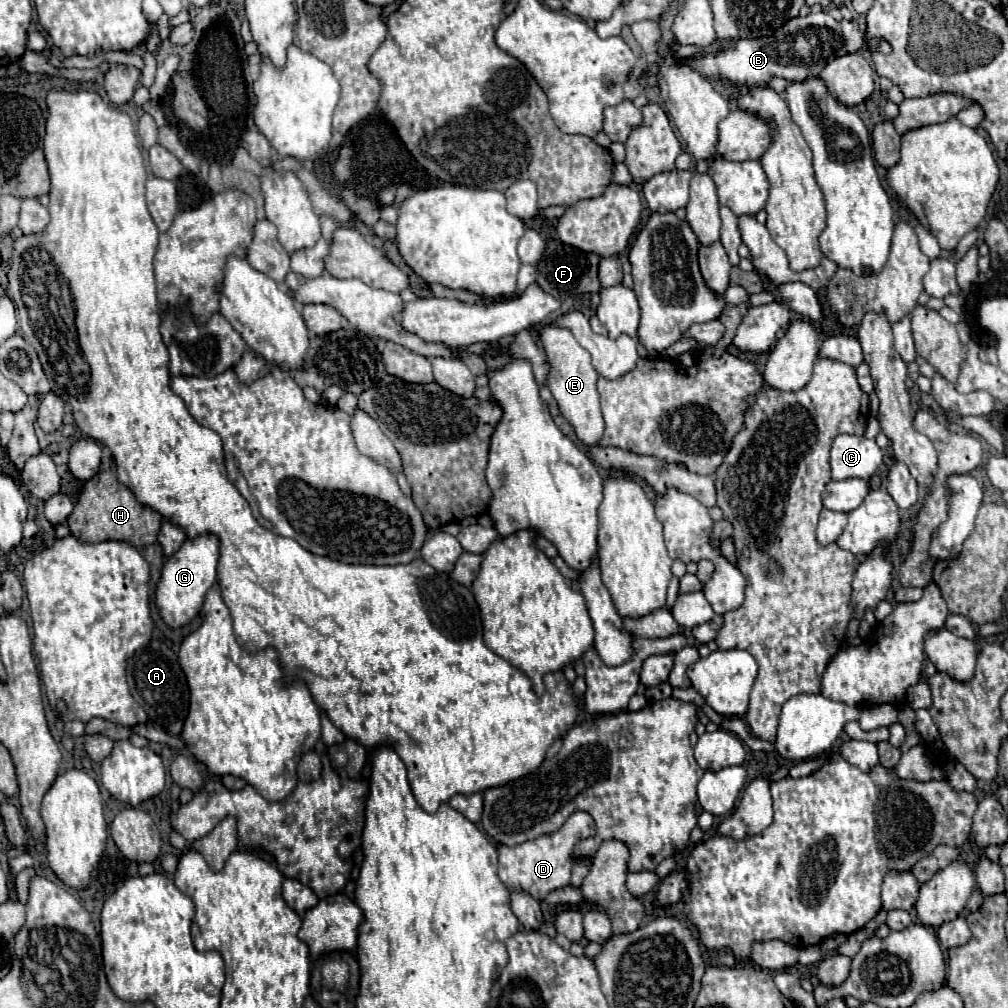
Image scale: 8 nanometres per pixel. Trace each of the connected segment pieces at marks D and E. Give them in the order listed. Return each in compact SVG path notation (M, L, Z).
M577 812L569 816L569 820L561 826L555 834L545 834L535 840L517 844L517 846L499 846L499 878L501 882L513 892L513 890L525 890L537 900L543 900L551 890L561 888L569 884L571 880L571 866L575 862L573 858L573 846L579 838L591 836L591 822L585 812Z
M549 324L543 326L539 332L539 342L541 348L547 356L547 364L549 364L549 374L547 374L547 388L551 390L553 398L559 404L561 414L573 424L575 434L581 442L597 442L603 436L603 416L599 410L599 394L597 394L597 378L599 374L595 372L593 364L591 364L591 356L585 348L581 348L581 344L577 344L575 336L567 330L561 328L557 324Z

